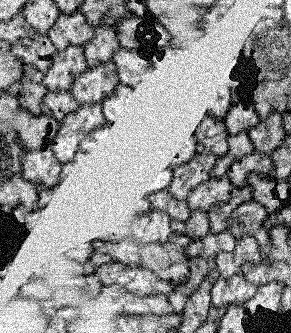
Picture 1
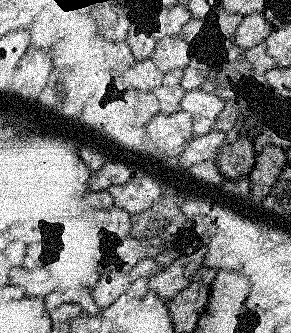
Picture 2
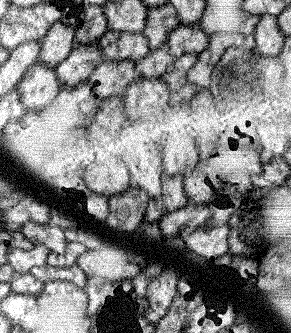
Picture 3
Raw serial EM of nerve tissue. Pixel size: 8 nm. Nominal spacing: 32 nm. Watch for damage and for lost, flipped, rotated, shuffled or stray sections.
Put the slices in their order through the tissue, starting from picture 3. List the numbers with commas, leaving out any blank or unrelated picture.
3, 1, 2

